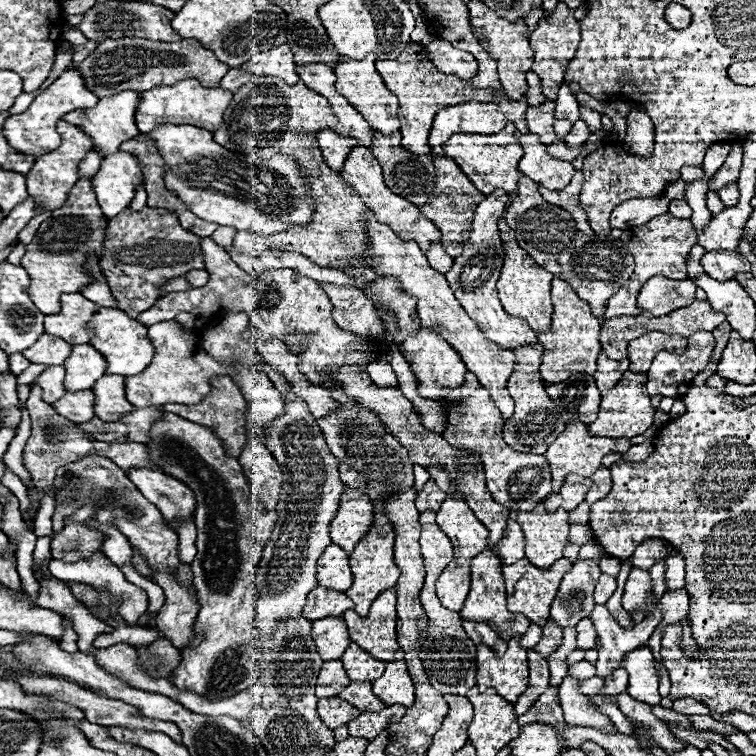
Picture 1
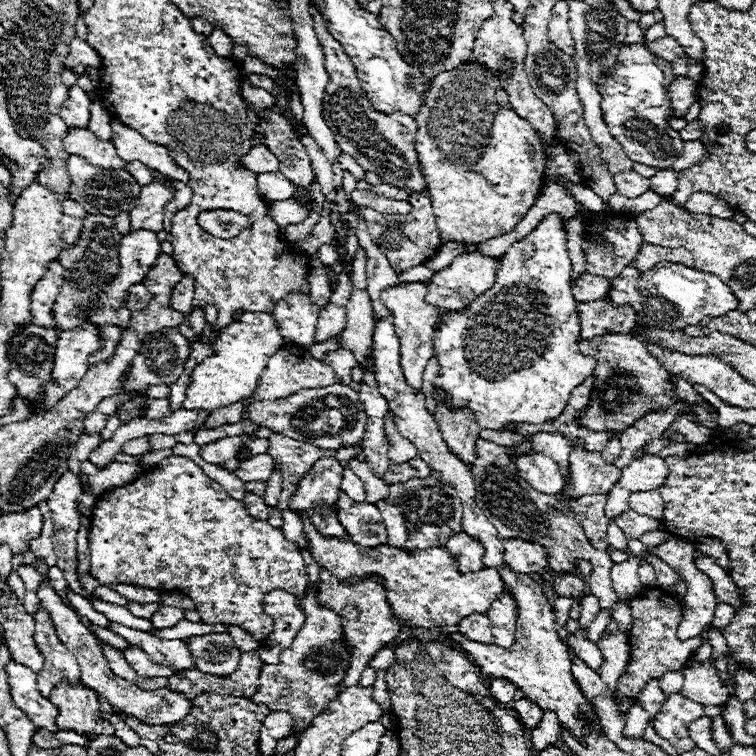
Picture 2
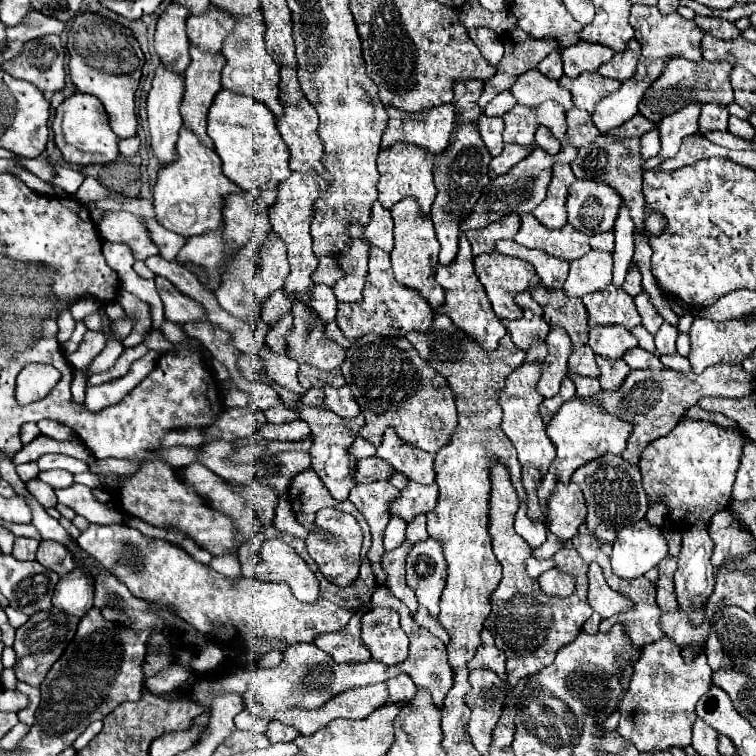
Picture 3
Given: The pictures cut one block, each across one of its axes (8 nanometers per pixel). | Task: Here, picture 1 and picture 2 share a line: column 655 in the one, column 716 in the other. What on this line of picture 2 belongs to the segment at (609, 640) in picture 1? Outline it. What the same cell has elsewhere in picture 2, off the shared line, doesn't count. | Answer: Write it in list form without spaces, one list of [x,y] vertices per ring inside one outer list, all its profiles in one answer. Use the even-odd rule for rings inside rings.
[[[718,604],[718,606],[716,606],[716,612],[714,612],[714,620],[710,622],[710,626],[714,626],[714,628],[722,634],[722,632],[724,632],[724,626],[728,626],[728,624],[732,622],[734,614],[736,614],[736,610],[734,610],[732,606],[728,606],[728,604]]]

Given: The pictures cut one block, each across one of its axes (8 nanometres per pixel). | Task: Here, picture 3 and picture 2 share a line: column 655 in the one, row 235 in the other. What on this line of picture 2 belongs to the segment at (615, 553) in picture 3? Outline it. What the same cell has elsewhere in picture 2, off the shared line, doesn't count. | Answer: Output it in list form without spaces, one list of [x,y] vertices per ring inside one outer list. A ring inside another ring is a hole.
[[[558,214],[544,216],[528,236],[514,242],[502,256],[496,286],[480,294],[466,312],[446,314],[440,330],[432,334],[434,352],[440,360],[440,376],[434,380],[434,386],[448,392],[456,406],[466,404],[474,412],[480,428],[500,430],[508,422],[540,424],[546,418],[558,418],[570,392],[592,376],[596,360],[578,350],[580,318],[572,296],[572,264],[566,242],[564,218]]]

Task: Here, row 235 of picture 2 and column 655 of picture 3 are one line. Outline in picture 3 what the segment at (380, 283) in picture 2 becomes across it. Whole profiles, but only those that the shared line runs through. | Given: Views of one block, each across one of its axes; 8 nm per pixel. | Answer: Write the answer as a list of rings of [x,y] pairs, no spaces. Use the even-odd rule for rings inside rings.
[[[630,348],[630,350],[626,350],[624,356],[622,356],[622,360],[632,370],[636,370],[636,368],[654,368],[654,370],[660,370],[662,368],[662,362],[654,354],[646,352],[642,348]]]

